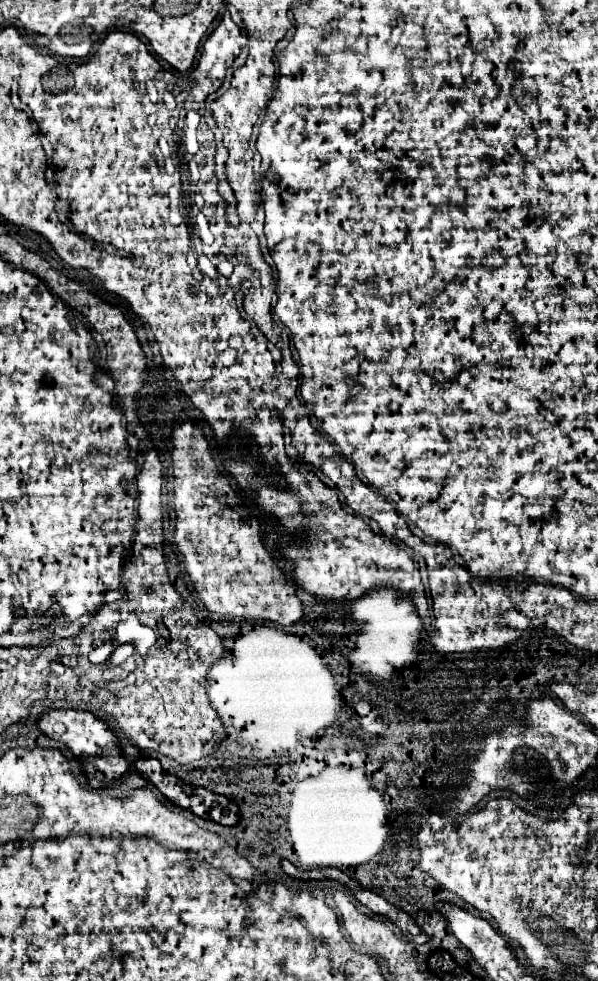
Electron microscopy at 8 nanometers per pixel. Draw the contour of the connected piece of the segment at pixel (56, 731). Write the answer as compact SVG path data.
M48 709L46 713L42 713L38 717L38 729L54 739L64 743L74 755L84 755L88 757L106 777L108 781L114 781L118 777L122 777L130 763L128 759L124 759L124 755L120 755L120 743L116 739L116 735L110 731L110 727L106 723L102 723L98 717L94 717L88 711L64 711L64 709Z

